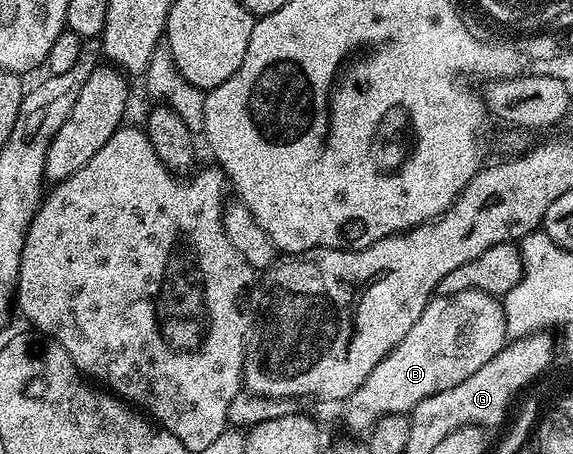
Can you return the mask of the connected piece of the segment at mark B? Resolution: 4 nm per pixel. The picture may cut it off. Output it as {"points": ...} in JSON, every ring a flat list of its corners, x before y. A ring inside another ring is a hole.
{"points":[[482,291,437,295,419,313,419,321,411,325,407,337,344,400,346,425,353,431,368,433,384,415,408,416,419,401,467,381,471,373,498,355,506,342,505,308,500,298]]}

